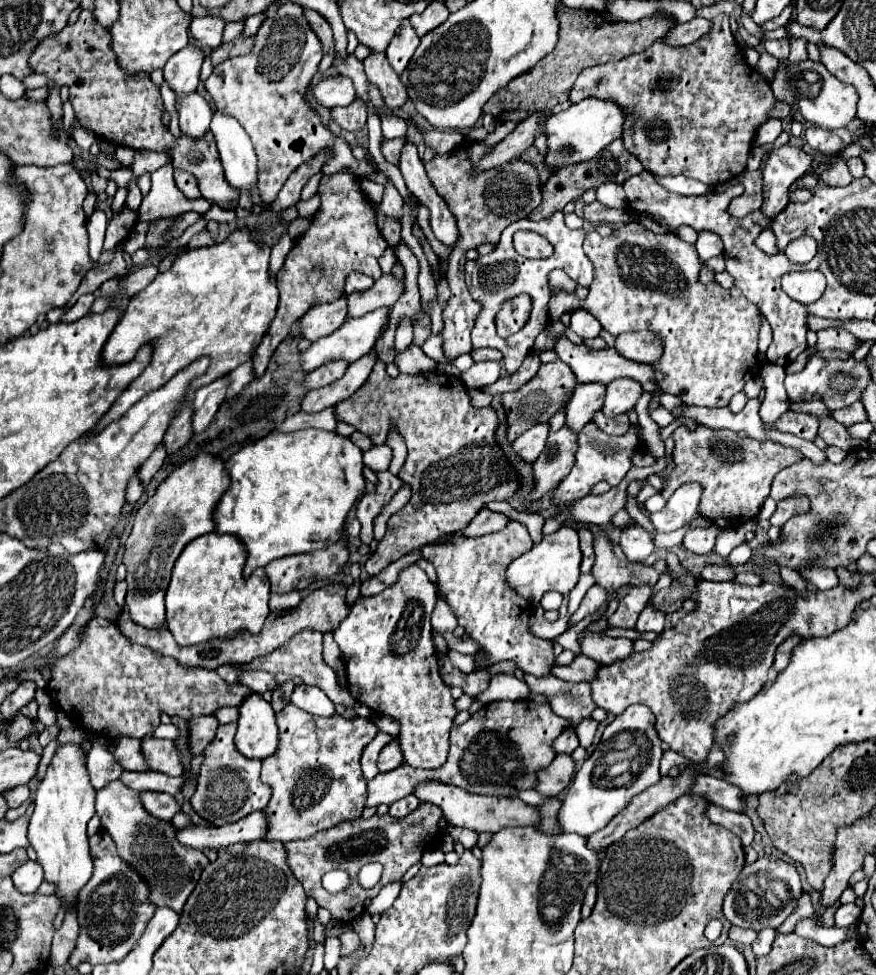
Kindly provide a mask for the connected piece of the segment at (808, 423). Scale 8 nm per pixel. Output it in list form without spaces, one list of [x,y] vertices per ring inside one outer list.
[[[785,412],[779,424],[771,424],[771,426],[781,432],[789,432],[799,438],[805,438],[805,440],[813,440],[817,436],[819,420],[821,420],[819,416],[813,416],[807,412]]]

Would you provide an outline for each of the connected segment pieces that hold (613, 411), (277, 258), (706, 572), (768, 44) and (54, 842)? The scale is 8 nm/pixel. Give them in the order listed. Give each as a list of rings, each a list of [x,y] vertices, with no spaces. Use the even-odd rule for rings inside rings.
[[[613,380],[607,384],[607,396],[605,396],[605,414],[607,416],[617,416],[627,410],[631,410],[637,400],[641,398],[643,388],[635,380]]]
[[[283,234],[283,236],[279,238],[279,242],[271,248],[271,274],[273,274],[273,276],[281,270],[283,260],[285,260],[287,252],[291,250],[291,246],[293,246],[293,240],[289,238],[289,234]]]
[[[707,565],[701,572],[703,579],[708,581],[733,581],[733,568],[731,566]]]
[[[781,38],[781,40],[765,40],[763,42],[765,50],[779,58],[779,60],[787,60],[789,58],[789,52],[791,52],[791,38]]]
[[[59,746],[45,778],[41,780],[35,796],[35,810],[29,822],[29,844],[37,852],[37,862],[45,870],[45,880],[55,884],[55,898],[63,904],[65,912],[73,912],[81,888],[93,874],[93,858],[89,850],[87,822],[95,814],[95,796],[85,768],[83,752],[73,746]]]

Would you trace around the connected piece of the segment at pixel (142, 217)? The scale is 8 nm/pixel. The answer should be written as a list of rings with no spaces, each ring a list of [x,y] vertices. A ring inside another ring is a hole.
[[[170,155],[170,160],[165,166],[161,166],[159,170],[151,172],[151,190],[149,194],[143,198],[141,208],[139,208],[139,222],[147,222],[147,220],[157,220],[157,218],[175,218],[183,212],[199,212],[199,214],[207,214],[211,210],[213,202],[205,200],[205,198],[187,198],[183,196],[183,192],[177,188],[175,180],[173,180],[173,166]]]

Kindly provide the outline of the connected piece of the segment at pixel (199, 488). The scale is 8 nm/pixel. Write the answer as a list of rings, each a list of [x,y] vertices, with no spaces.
[[[197,454],[175,468],[157,488],[157,492],[137,510],[131,534],[125,544],[123,564],[127,566],[127,598],[125,608],[135,624],[145,628],[165,626],[165,590],[171,580],[171,570],[181,550],[197,536],[215,530],[213,512],[227,488],[231,476],[223,458],[213,454]]]

